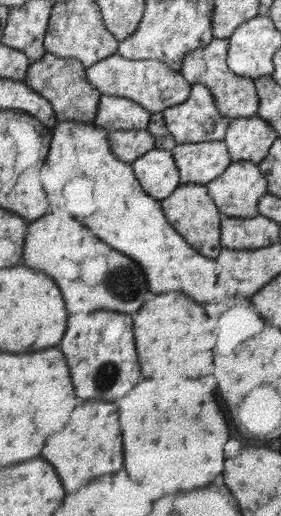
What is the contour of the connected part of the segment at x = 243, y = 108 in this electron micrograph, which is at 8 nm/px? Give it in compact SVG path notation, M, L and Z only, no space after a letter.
M213 38L204 48L196 48L181 61L180 74L193 84L206 85L209 92L215 98L218 112L232 120L238 117L251 117L258 110L258 98L254 89L253 80L250 77L242 77L230 71L227 65L229 40Z

